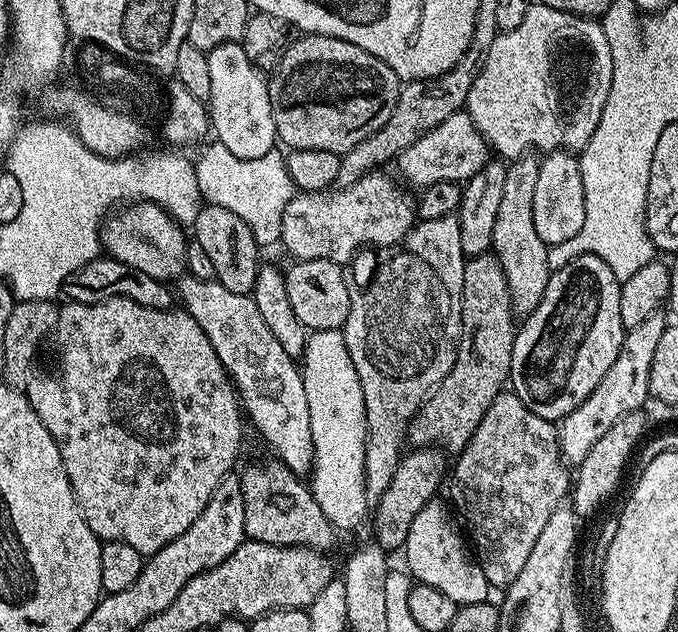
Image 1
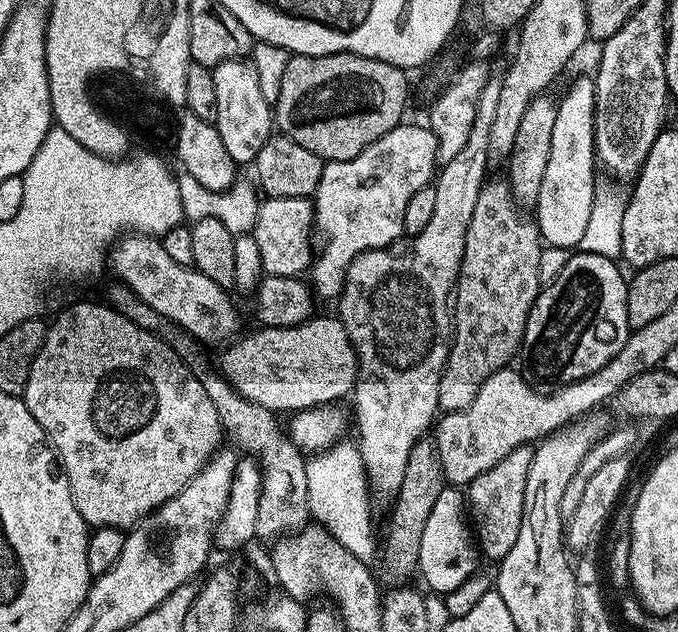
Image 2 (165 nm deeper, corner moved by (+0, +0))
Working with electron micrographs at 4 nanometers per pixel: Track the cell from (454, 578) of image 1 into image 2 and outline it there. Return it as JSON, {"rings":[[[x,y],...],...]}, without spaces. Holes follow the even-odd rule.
{"rings":[[[445,486],[438,494],[434,506],[430,509],[430,518],[422,530],[420,547],[419,575],[429,584],[436,594],[447,594],[462,582],[466,582],[477,571],[478,549],[474,543],[473,533],[466,523],[466,496],[459,487]]]}

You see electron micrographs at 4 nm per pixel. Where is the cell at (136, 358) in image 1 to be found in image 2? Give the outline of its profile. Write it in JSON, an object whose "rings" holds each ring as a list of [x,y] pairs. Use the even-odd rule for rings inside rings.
{"rings":[[[84,300],[81,304],[72,304],[65,312],[57,314],[56,321],[48,324],[46,338],[30,366],[30,378],[26,378],[26,390],[22,399],[30,414],[34,414],[38,426],[42,426],[42,430],[48,435],[48,443],[58,457],[64,477],[68,479],[70,494],[74,498],[74,506],[78,506],[78,514],[82,514],[84,523],[93,529],[131,529],[141,518],[149,516],[154,509],[183,490],[204,469],[205,462],[222,444],[222,429],[218,410],[214,410],[214,402],[210,402],[206,390],[202,390],[202,382],[198,382],[193,372],[181,362],[168,341],[161,340],[153,332],[142,330],[142,326],[130,322],[130,318],[118,314],[104,302],[91,304]]]}

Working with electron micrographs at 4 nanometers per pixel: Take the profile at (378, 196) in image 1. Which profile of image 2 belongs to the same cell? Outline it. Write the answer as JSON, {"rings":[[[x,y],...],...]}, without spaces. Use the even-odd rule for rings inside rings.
{"rings":[[[267,197],[258,210],[251,236],[258,242],[262,266],[270,276],[300,276],[312,267],[316,210],[309,197]]]}

